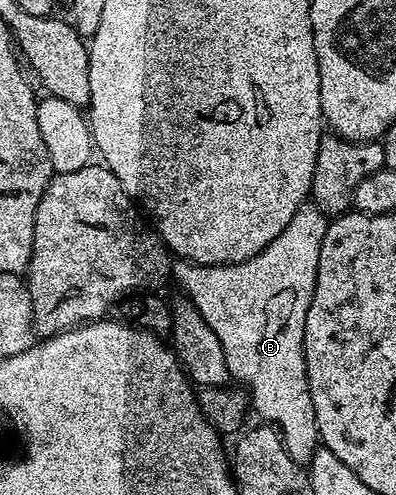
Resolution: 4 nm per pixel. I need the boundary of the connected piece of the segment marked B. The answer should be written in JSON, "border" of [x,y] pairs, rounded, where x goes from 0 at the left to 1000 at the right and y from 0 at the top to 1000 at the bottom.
{"border":[[[770,412],[740,436],[740,444],[720,453],[720,469],[710,469],[699,485],[682,489],[657,513],[629,525],[601,529],[596,537],[497,537],[490,529],[452,525],[437,537],[437,562],[442,554],[462,584],[455,588],[482,604],[497,630],[518,638],[518,655],[548,671],[548,687],[558,687],[558,703],[568,711],[576,758],[621,786],[641,834],[646,828],[667,855],[692,861],[712,877],[730,921],[758,937],[783,935],[811,901],[790,808],[775,782],[765,681],[770,638],[795,588],[811,485],[821,485],[828,446],[828,434],[813,432],[795,414]]]}

